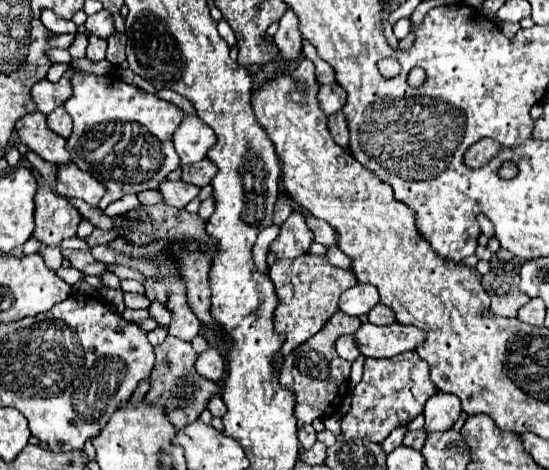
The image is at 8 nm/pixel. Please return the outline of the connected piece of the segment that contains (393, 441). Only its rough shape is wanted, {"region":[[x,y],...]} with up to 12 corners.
{"region":[[399,427],[381,443],[385,453],[391,453],[403,441],[407,427]]}

